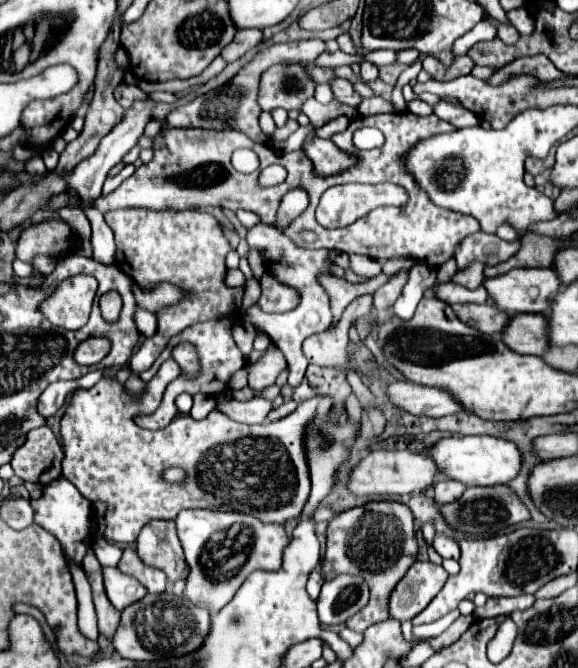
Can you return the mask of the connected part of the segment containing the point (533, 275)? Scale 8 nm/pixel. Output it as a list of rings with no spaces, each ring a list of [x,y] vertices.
[[[513,269],[501,277],[483,281],[483,287],[491,295],[497,309],[505,313],[547,313],[549,301],[561,289],[561,281],[553,269]]]

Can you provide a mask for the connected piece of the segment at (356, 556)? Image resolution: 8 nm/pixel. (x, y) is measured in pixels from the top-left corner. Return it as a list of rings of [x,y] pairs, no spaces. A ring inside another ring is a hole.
[[[373,501],[335,515],[327,527],[327,551],[321,563],[321,577],[329,581],[341,573],[361,573],[371,589],[371,603],[359,611],[359,619],[347,619],[345,625],[363,633],[369,625],[389,619],[389,593],[393,585],[417,561],[417,535],[413,513],[407,505],[395,501]]]

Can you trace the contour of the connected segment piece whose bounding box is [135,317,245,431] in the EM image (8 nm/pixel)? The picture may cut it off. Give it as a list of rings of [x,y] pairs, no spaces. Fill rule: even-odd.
[[[221,317],[221,319],[215,319],[215,321],[207,321],[207,323],[201,323],[201,325],[193,325],[193,327],[187,327],[183,333],[179,333],[177,337],[173,337],[173,347],[177,343],[191,343],[195,345],[197,349],[197,355],[199,355],[199,363],[201,363],[201,371],[197,373],[197,377],[189,379],[187,375],[179,375],[175,381],[171,381],[167,385],[167,391],[165,391],[165,401],[161,401],[159,409],[151,415],[139,415],[135,419],[135,423],[139,427],[145,427],[145,429],[163,429],[169,425],[169,421],[177,415],[177,405],[175,405],[175,397],[179,393],[189,393],[189,395],[195,395],[195,393],[205,393],[205,395],[217,395],[221,391],[225,391],[229,387],[229,379],[233,377],[233,373],[237,373],[243,365],[245,365],[245,359],[243,359],[243,353],[237,349],[233,337],[231,337],[231,327],[235,323],[235,317]]]

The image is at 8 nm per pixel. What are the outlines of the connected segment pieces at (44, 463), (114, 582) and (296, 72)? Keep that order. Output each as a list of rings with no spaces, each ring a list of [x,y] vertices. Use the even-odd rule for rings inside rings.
[[[37,427],[27,433],[27,441],[13,455],[13,471],[21,479],[47,485],[61,475],[63,449],[49,427]]]
[[[105,567],[103,577],[107,597],[119,611],[125,609],[125,605],[137,603],[147,593],[147,589],[139,581],[135,581],[133,577],[125,577],[125,573],[117,571],[117,567]]]
[[[273,65],[261,75],[259,105],[263,111],[283,107],[287,111],[301,111],[303,103],[313,97],[315,81],[301,65]]]

